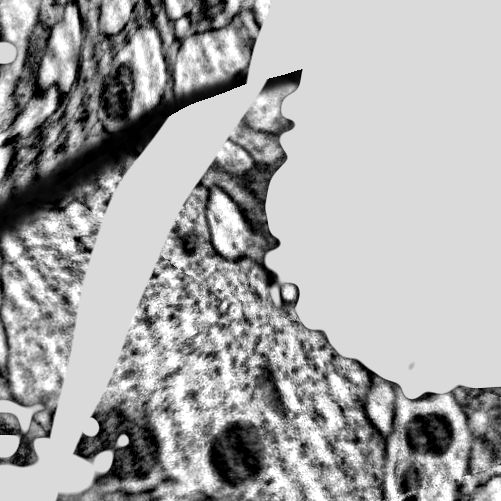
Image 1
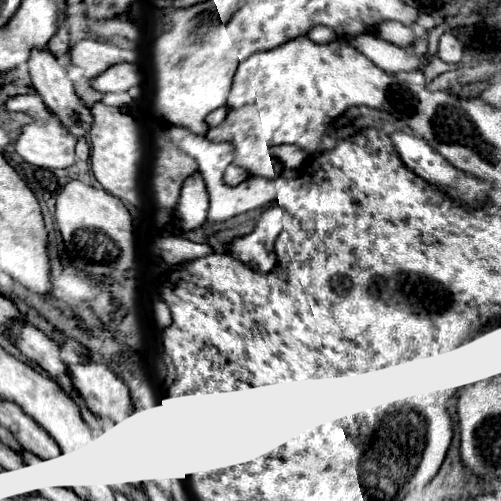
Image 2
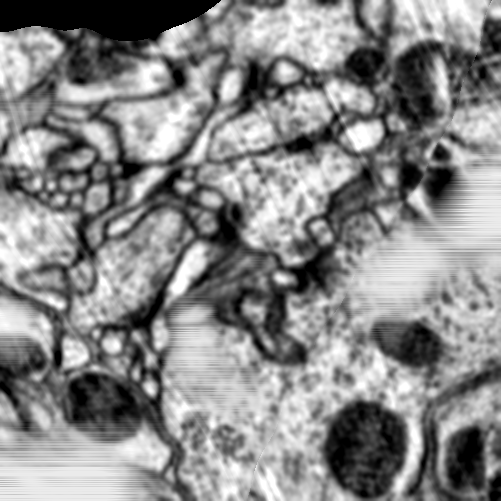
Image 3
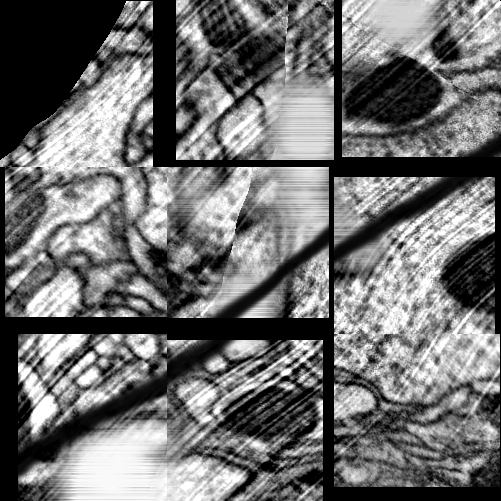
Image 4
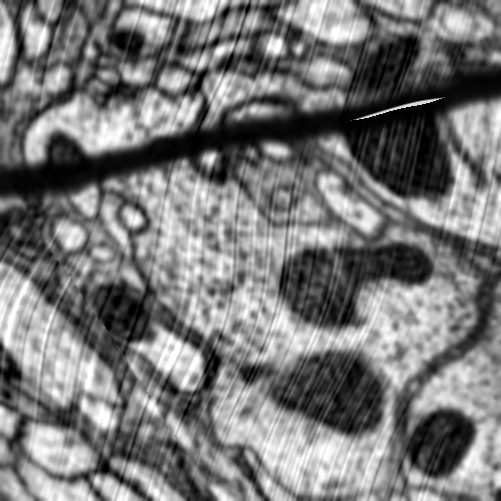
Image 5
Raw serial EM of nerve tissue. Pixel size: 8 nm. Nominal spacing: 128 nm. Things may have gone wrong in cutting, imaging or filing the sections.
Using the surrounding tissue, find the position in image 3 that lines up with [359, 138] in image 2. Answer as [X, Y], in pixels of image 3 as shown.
[347, 229]

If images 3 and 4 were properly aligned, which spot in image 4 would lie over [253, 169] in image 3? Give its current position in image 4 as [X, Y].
[194, 226]

